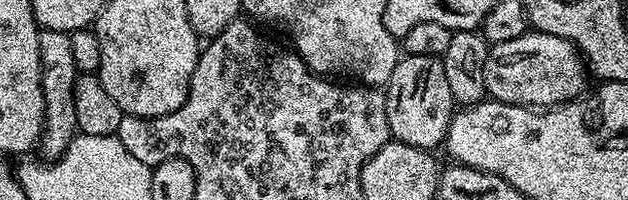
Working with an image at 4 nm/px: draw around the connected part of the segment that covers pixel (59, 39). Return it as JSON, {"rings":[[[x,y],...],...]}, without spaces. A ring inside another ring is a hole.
{"rings":[[[41,29],[38,33],[40,58],[42,59],[42,94],[46,109],[42,139],[38,142],[37,151],[42,152],[41,159],[46,162],[59,160],[68,150],[78,132],[76,106],[74,105],[74,83],[78,81],[79,70],[72,62],[72,42],[69,32]]]}

